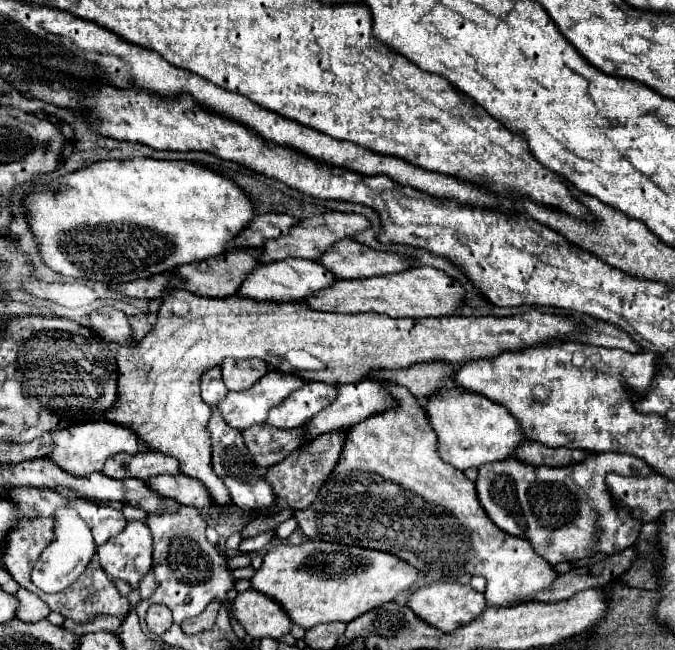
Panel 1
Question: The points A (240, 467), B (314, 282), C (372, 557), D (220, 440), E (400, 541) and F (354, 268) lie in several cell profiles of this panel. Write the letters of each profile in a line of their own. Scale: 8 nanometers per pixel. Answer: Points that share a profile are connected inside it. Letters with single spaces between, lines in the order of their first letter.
A D
B
C
E
F

